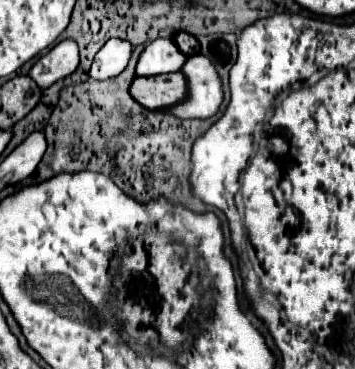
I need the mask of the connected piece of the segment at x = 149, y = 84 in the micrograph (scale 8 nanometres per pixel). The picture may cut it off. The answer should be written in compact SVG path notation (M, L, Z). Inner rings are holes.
M180 72L146 78L136 76L130 84L130 94L140 106L148 110L166 108L186 96L186 80Z

